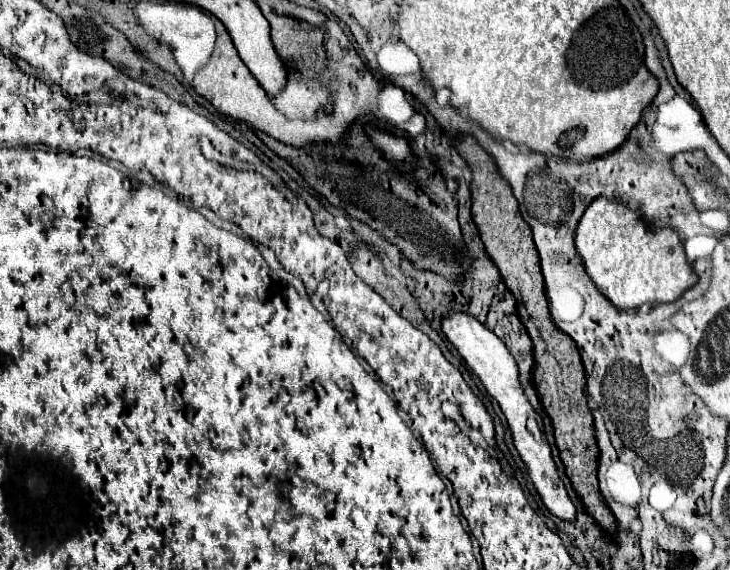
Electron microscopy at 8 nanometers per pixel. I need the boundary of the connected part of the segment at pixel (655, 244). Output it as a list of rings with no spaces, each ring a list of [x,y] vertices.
[[[607,198],[591,202],[581,216],[575,230],[575,248],[591,282],[617,310],[633,310],[649,302],[675,302],[697,282],[697,276],[685,258],[683,244],[673,230],[653,230],[645,226],[639,212],[631,212]]]

